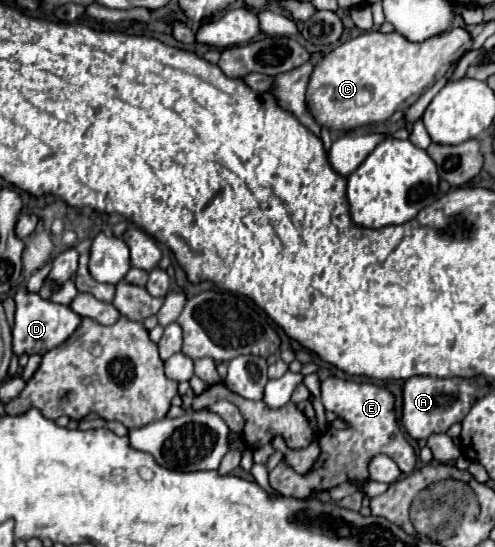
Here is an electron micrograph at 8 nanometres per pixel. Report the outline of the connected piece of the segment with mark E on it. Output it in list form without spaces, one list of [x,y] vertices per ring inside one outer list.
[[[328,378],[322,382],[322,404],[328,412],[336,412],[342,420],[350,422],[350,430],[334,430],[324,432],[320,436],[322,454],[310,468],[306,476],[296,474],[290,466],[280,462],[270,472],[270,486],[278,490],[282,496],[288,498],[308,498],[318,490],[330,490],[346,480],[352,482],[366,482],[368,480],[368,462],[374,454],[390,456],[404,474],[410,474],[416,464],[416,454],[408,440],[404,438],[402,430],[398,428],[394,416],[394,396],[374,384],[358,384],[352,380],[342,378]]]

